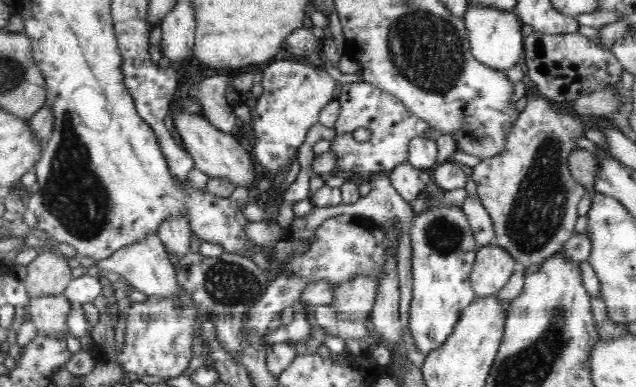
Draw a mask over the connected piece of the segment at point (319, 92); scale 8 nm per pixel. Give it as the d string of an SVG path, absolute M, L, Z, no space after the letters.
M272 60L261 83L264 92L255 109L251 110L251 123L242 131L246 138L248 130L253 131L254 139L249 140L250 155L263 174L274 176L290 169L309 129L319 123L319 113L327 103L334 101L333 94L340 85L323 67L293 60Z

